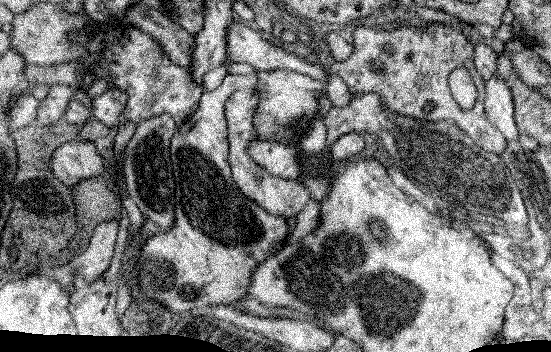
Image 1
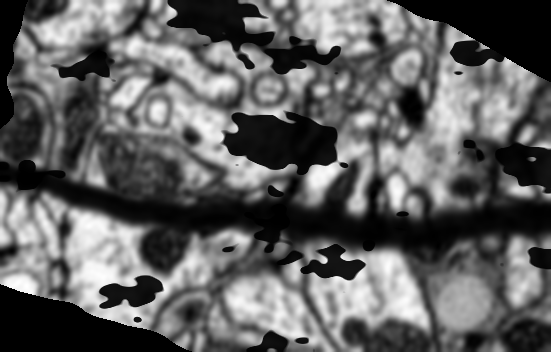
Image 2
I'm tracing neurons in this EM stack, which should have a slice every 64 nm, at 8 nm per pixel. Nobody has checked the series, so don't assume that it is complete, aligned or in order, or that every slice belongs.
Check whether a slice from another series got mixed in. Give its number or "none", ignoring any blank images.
none

